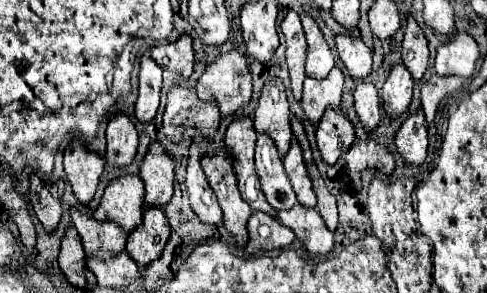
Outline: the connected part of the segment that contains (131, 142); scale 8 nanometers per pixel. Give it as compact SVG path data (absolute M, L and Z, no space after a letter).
M116 113L108 119L106 139L108 165L130 165L138 149L138 131L126 113Z

